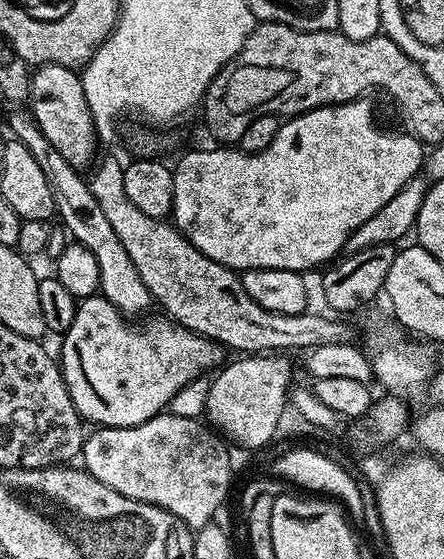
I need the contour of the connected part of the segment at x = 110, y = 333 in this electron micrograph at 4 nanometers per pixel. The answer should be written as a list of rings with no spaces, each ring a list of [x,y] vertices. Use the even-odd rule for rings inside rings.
[[[94,295],[78,300],[75,319],[71,319],[71,327],[60,338],[59,364],[66,390],[83,422],[106,429],[126,429],[147,423],[147,419],[156,413],[168,410],[171,399],[183,391],[187,383],[197,377],[205,377],[208,369],[217,371],[226,364],[227,350],[224,345],[193,333],[172,319],[164,320],[133,325],[137,323],[121,314],[106,297]]]

